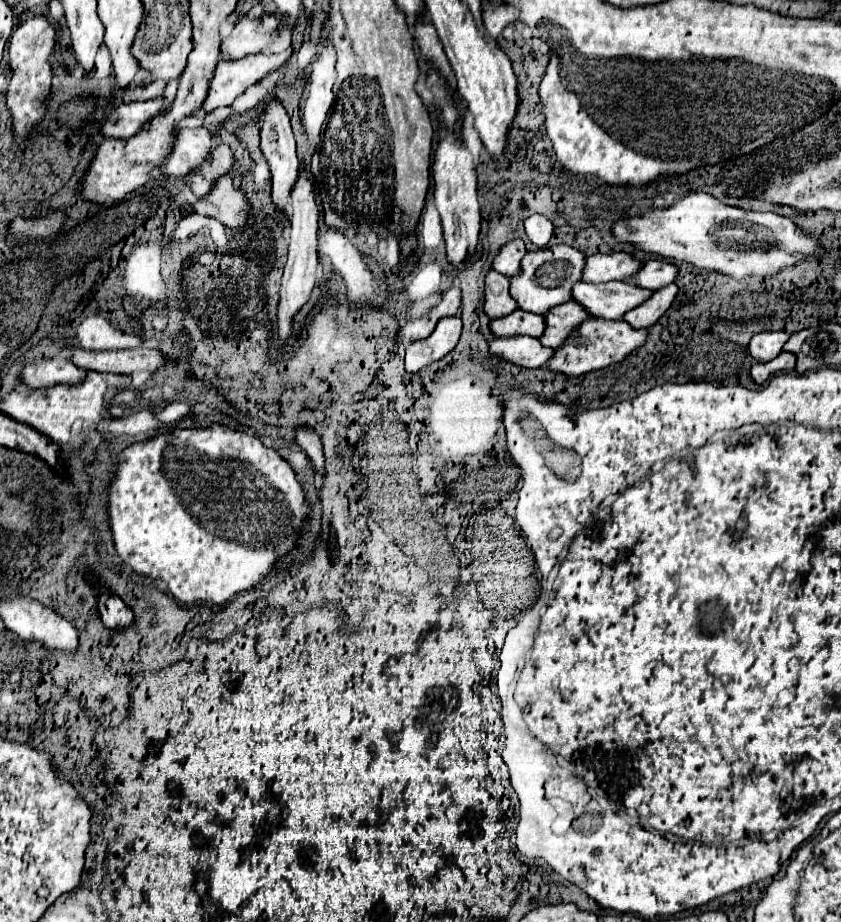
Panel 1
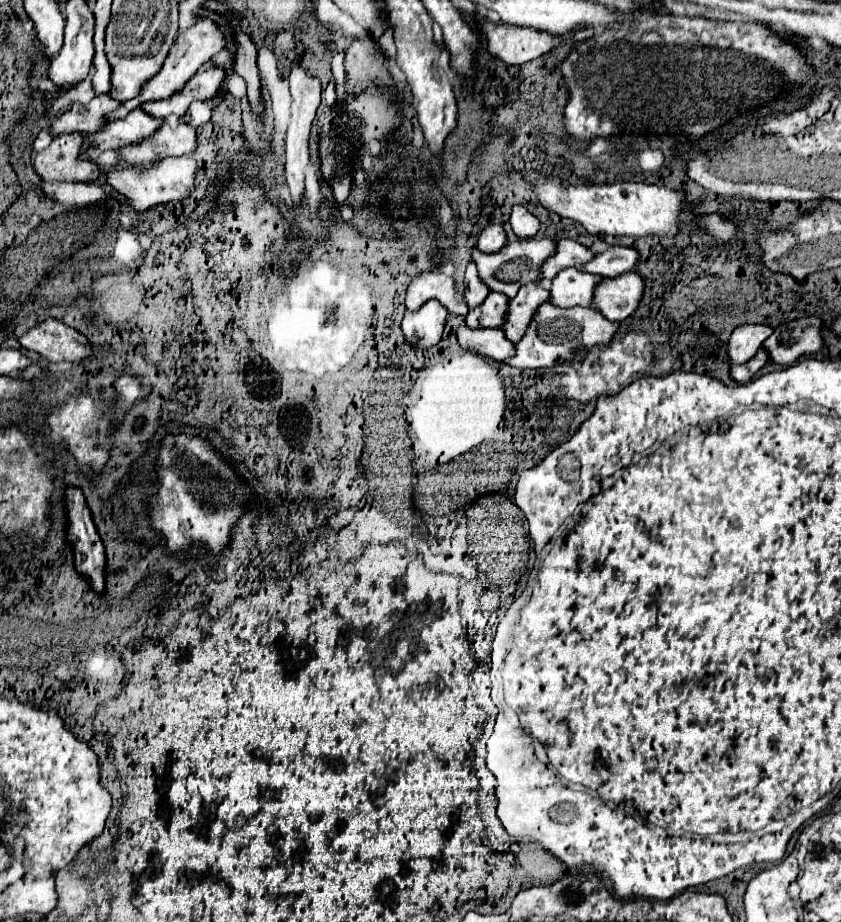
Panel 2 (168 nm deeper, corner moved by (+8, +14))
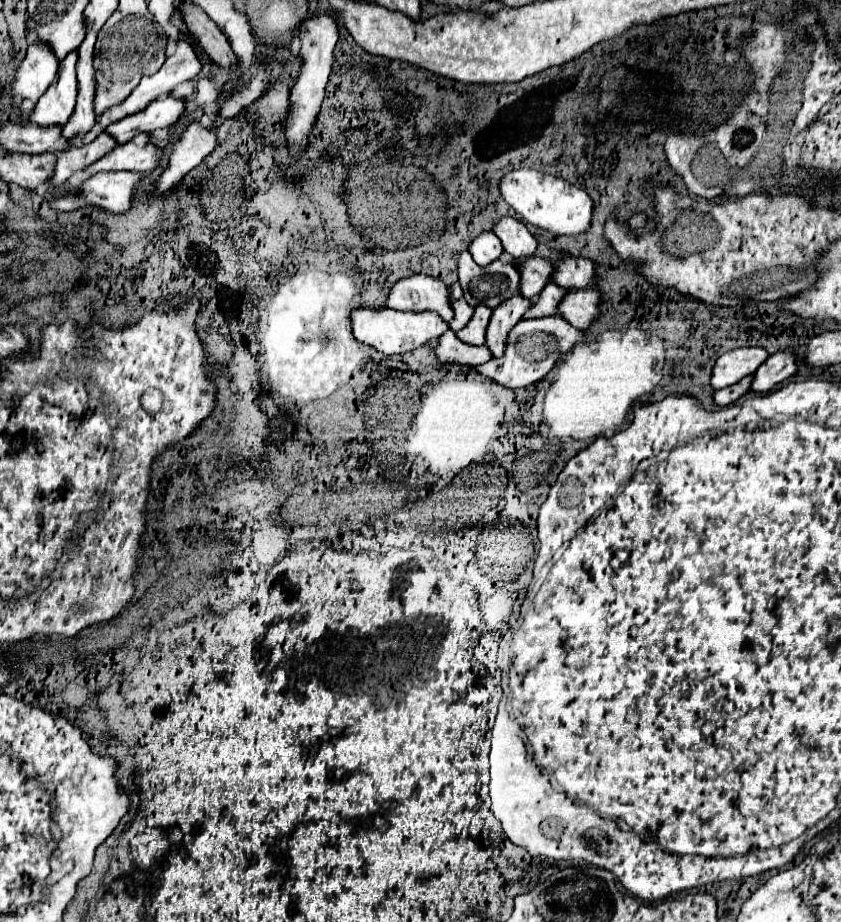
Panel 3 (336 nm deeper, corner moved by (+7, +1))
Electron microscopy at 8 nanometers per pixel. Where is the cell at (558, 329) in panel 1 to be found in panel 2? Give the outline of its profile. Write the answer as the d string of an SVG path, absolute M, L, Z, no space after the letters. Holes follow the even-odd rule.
M539 283L521 287L521 293L517 293L517 297L509 301L509 321L505 321L503 325L505 335L509 335L509 341L519 343L525 337L531 325L531 317L543 303L549 301L549 297L551 293Z

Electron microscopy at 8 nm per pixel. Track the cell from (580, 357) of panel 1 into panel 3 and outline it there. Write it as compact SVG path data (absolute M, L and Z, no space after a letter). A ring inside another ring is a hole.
M558 316L520 320L508 332L502 358L480 364L474 368L474 372L482 374L506 388L524 388L524 386L530 386L530 384L542 380L552 370L558 356L566 354L566 350L570 350L576 342L582 342L582 340L584 340L584 334L580 330L574 330L568 322L562 322L562 318L558 318Z

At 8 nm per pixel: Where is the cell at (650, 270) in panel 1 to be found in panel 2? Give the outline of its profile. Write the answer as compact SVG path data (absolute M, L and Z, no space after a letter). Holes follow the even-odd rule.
M609 247L605 253L597 253L597 257L589 263L585 263L581 269L591 273L591 271L609 271L609 275L603 277L619 277L617 273L611 271L635 271L639 265L639 251L633 247Z

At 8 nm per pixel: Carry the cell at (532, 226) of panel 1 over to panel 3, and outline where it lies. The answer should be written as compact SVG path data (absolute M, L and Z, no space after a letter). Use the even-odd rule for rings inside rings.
M504 216L500 218L492 232L500 238L504 252L512 254L516 260L524 260L530 258L536 250L536 238L528 232L528 228L524 226L524 222Z

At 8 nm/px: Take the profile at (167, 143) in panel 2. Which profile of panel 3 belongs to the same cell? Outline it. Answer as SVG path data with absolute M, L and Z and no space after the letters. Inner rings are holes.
M126 142L122 146L116 146L108 154L104 154L98 162L86 168L86 174L98 174L98 172L152 172L160 166L160 158L156 156L156 148L152 144L138 146L134 142Z

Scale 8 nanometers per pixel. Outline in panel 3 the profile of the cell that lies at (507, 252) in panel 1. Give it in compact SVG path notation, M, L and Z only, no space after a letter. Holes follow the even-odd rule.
M482 232L470 242L468 250L478 266L488 266L502 254L502 244L494 232Z

